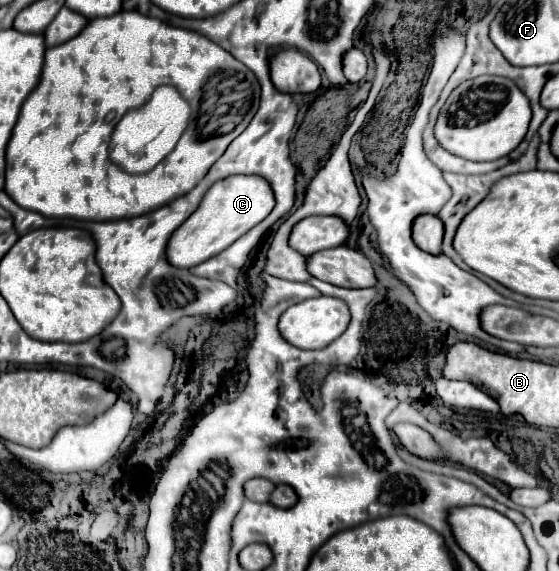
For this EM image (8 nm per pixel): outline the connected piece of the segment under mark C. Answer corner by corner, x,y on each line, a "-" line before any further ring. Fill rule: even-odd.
234,175
214,183
200,207
172,233
166,257
178,269
192,269
230,247
238,237
256,227
274,209
274,195
266,179
254,175

